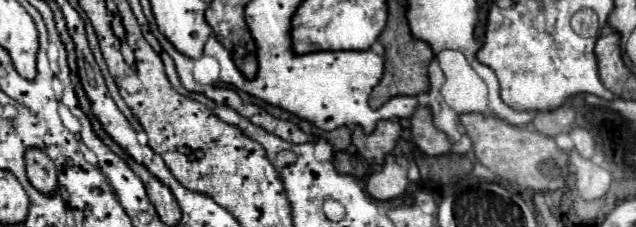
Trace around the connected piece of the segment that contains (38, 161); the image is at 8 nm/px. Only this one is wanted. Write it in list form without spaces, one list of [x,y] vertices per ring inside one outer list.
[[[40,149],[26,151],[26,171],[28,179],[40,193],[52,195],[58,191],[58,173],[52,159]]]

